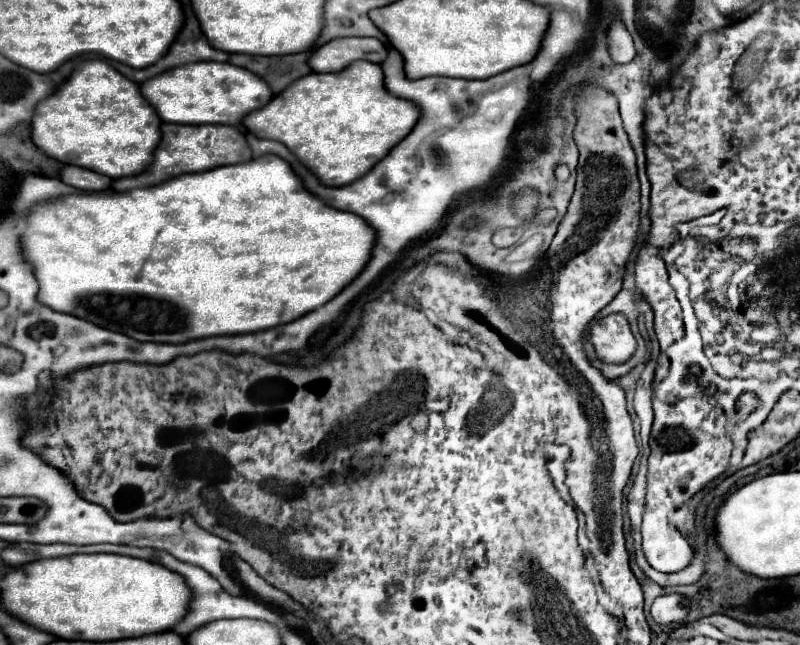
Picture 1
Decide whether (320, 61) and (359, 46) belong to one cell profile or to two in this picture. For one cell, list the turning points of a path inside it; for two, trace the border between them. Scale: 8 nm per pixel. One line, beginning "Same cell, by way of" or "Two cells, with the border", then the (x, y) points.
Same cell, by way of (319, 59)

